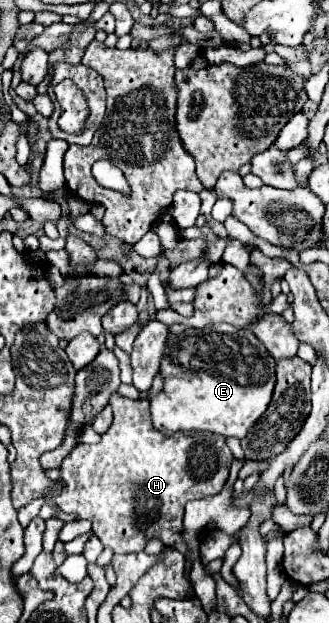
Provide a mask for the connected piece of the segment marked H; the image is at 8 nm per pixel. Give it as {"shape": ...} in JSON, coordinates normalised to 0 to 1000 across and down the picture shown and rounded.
{"shape":[[[362,632],[337,636],[331,642],[337,655],[343,655],[343,665],[350,665],[350,674],[337,681],[337,687],[307,700],[307,709],[301,713],[283,713],[283,716],[234,716],[185,745],[185,767],[179,767],[179,777],[191,780],[185,793],[173,796],[149,796],[155,806],[167,806],[191,822],[234,822],[240,831],[264,831],[283,838],[283,854],[289,860],[313,870],[313,876],[331,876],[350,889],[386,889],[386,886],[429,886],[447,873],[447,867],[459,864],[483,864],[502,876],[520,876],[532,883],[544,883],[556,892],[562,892],[562,928],[574,928],[574,918],[581,918],[581,909],[587,909],[587,889],[574,892],[574,880],[562,873],[562,867],[550,864],[556,857],[556,815],[574,803],[605,803],[605,799],[623,799],[623,796],[647,796],[647,793],[666,793],[696,767],[696,748],[708,742],[708,729],[702,722],[684,722],[684,726],[666,726],[660,716],[653,716],[653,700],[629,697],[629,693],[611,693],[611,697],[593,697],[593,703],[581,697],[550,697],[550,700],[495,700],[489,693],[471,693],[465,681],[459,681],[459,665],[453,665],[453,642],[392,642],[392,639],[374,639]]]}

